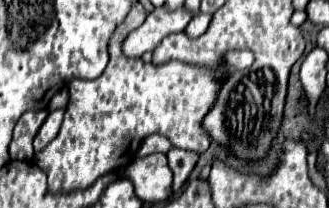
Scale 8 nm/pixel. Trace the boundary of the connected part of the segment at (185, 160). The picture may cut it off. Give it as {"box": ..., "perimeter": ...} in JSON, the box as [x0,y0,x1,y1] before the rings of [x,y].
{"box":[167,148,199,192],"perimeter":[[[171,148],[169,150],[167,160],[169,168],[173,172],[173,178],[175,178],[175,186],[173,186],[175,192],[179,192],[181,186],[186,183],[191,170],[197,164],[197,158],[199,158],[199,154],[193,151],[181,150],[181,148]]]}

